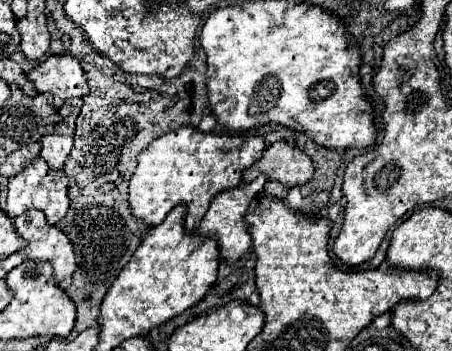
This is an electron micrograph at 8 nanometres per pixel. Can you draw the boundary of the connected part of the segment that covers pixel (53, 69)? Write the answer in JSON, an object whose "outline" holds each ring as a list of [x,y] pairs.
{"outline":[[[48,56],[34,70],[28,72],[28,78],[36,84],[38,92],[50,92],[54,96],[54,106],[60,108],[68,98],[82,98],[88,94],[86,74],[74,56]]]}

